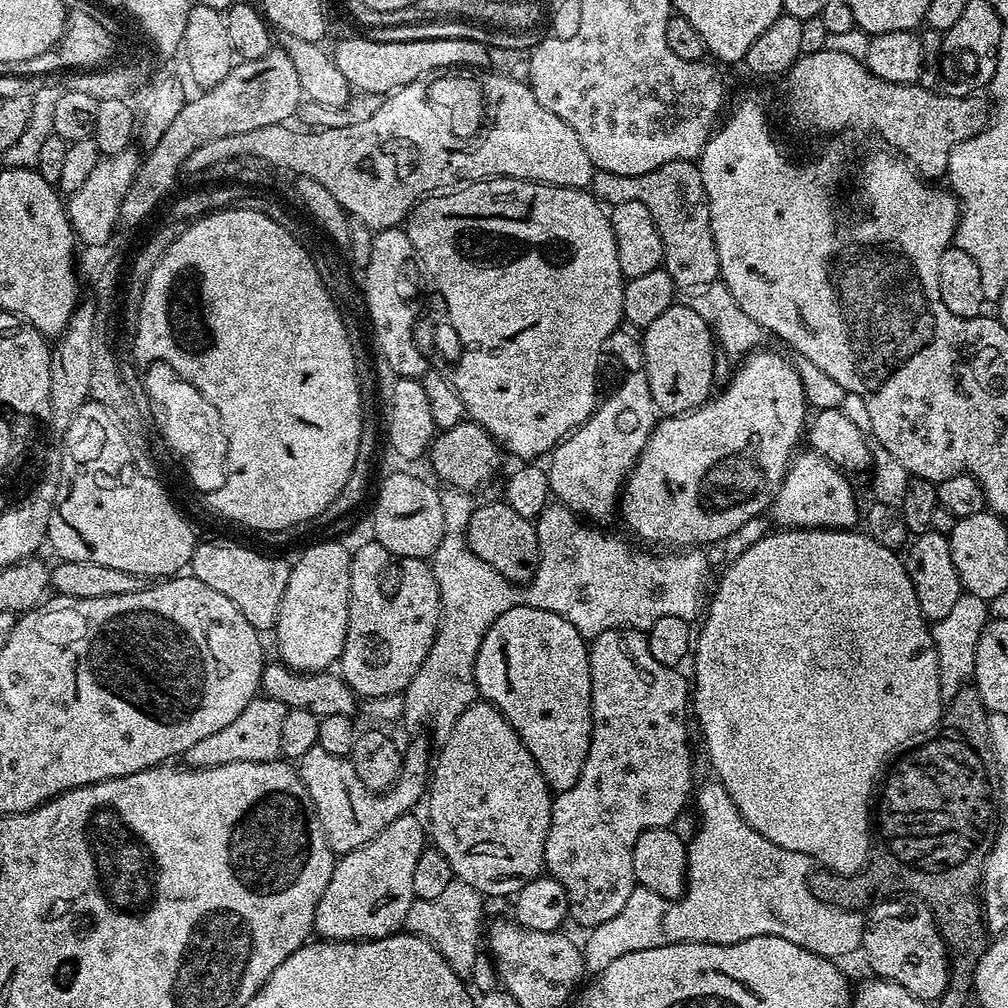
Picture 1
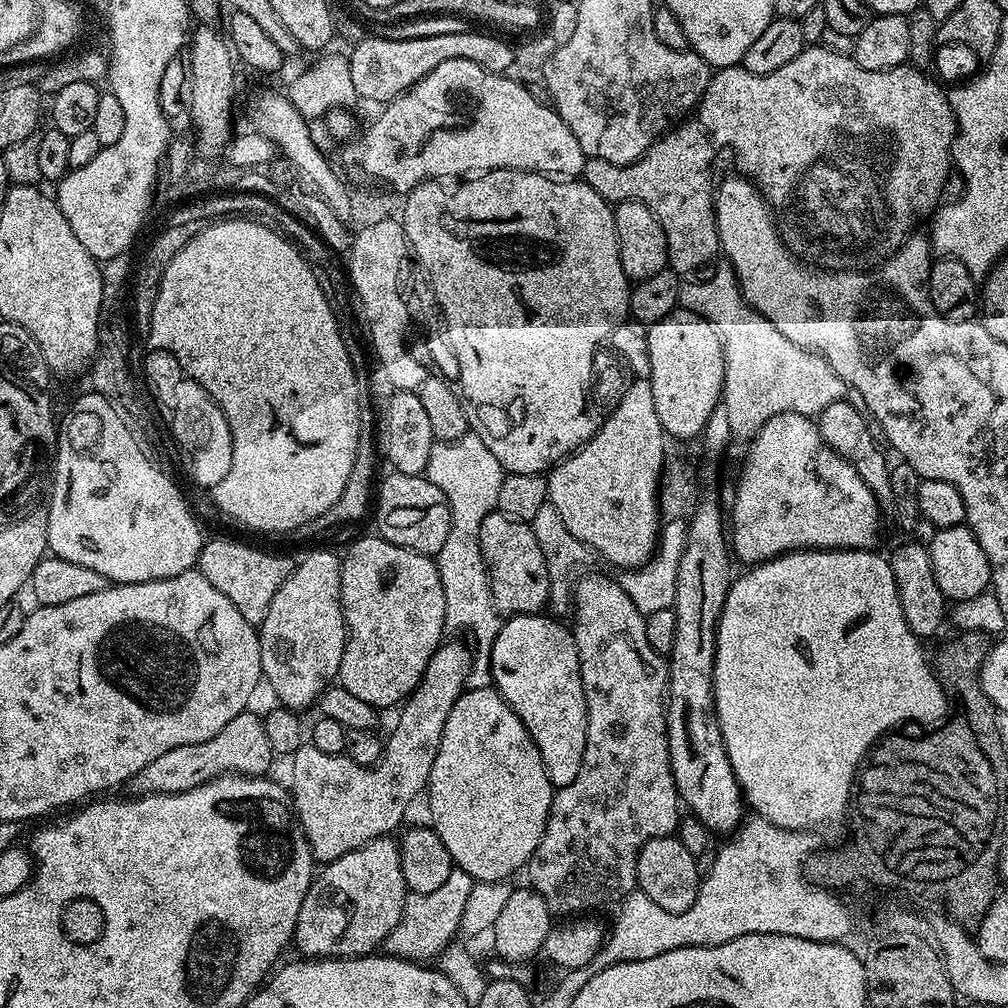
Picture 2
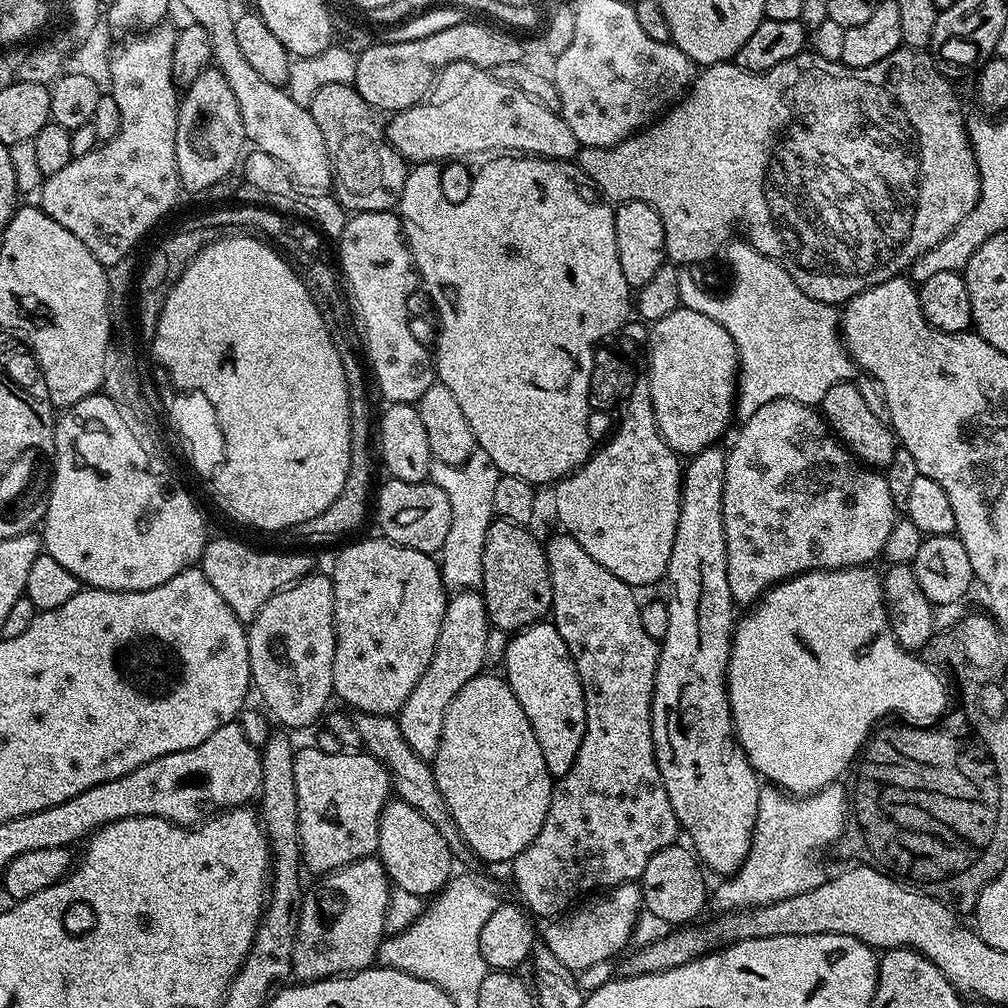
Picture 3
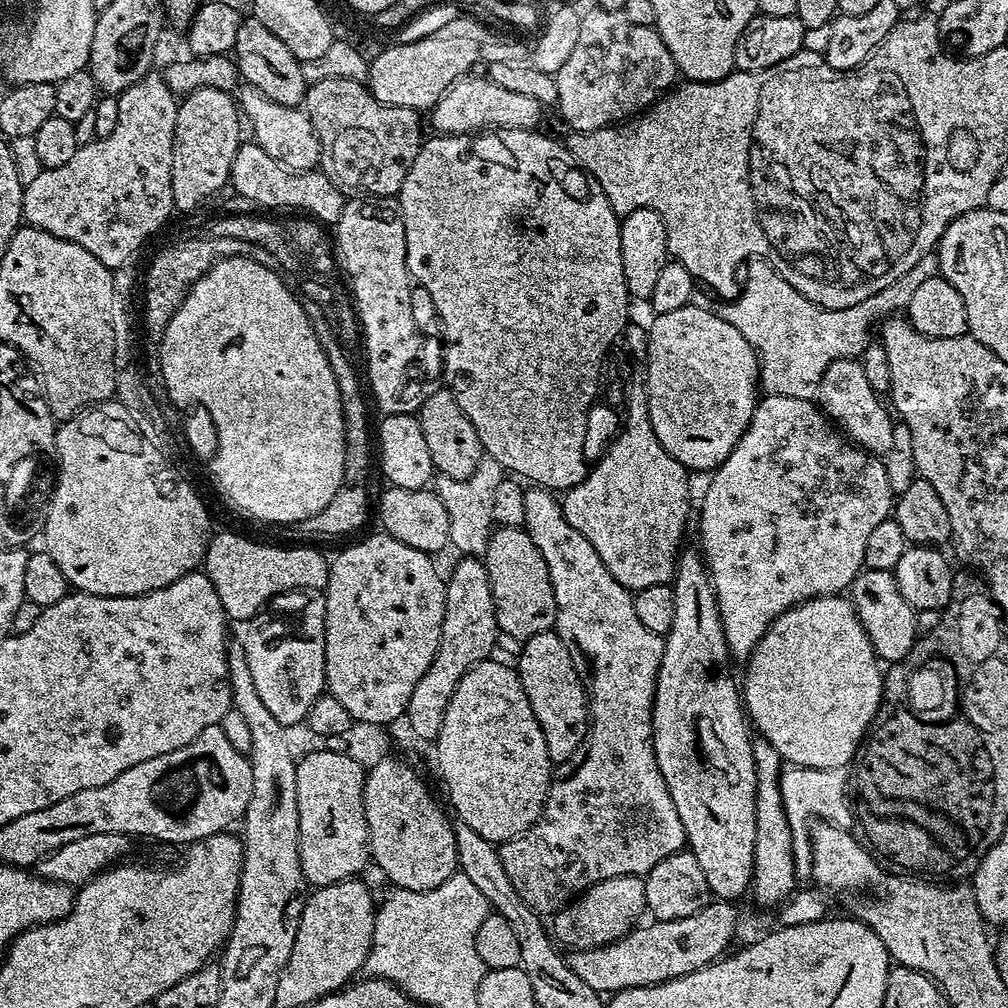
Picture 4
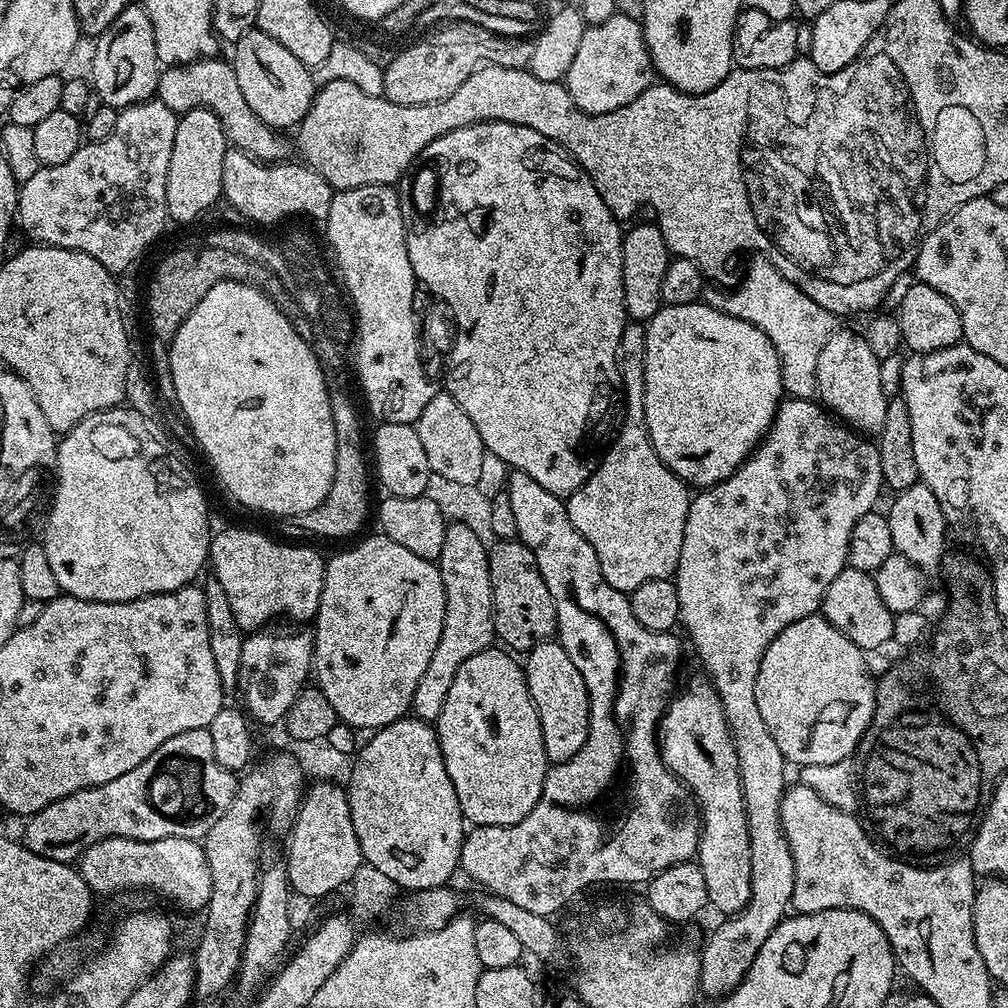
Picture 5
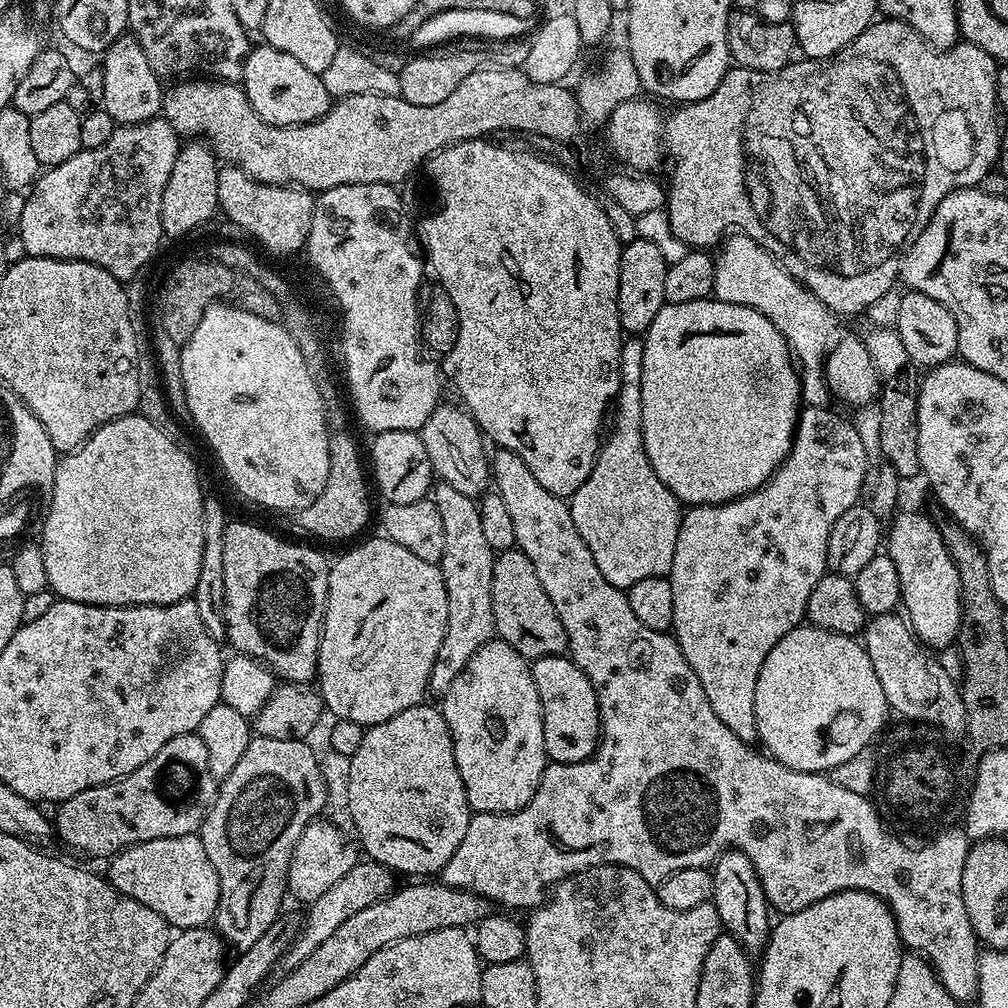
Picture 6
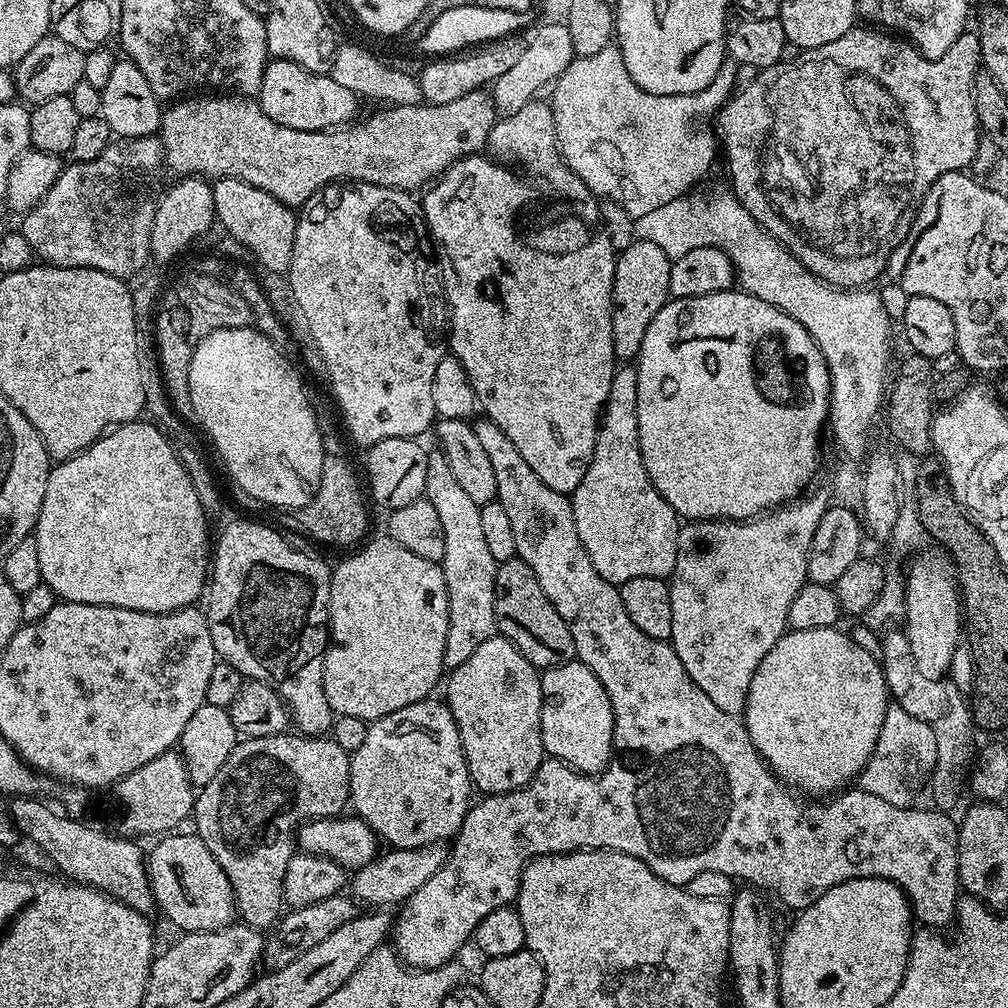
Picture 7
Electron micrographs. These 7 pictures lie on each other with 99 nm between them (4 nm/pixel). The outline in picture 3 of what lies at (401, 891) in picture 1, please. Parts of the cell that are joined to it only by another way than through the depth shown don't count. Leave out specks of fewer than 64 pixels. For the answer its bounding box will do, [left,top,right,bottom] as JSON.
[291,858,390,982]

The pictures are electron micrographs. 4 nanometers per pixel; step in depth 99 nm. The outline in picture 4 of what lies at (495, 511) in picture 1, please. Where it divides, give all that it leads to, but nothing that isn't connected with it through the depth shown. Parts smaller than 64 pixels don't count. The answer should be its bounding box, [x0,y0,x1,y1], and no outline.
[482,527,556,642]

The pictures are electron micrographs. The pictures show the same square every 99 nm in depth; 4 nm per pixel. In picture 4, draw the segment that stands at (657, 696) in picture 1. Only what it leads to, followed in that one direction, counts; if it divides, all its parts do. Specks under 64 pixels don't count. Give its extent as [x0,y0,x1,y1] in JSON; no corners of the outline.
[498,487,686,914]

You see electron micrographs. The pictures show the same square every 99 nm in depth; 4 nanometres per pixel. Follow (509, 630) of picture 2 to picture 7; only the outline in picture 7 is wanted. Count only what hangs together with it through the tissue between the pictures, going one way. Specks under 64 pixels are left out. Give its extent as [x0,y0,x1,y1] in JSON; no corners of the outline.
[540,660,614,774]

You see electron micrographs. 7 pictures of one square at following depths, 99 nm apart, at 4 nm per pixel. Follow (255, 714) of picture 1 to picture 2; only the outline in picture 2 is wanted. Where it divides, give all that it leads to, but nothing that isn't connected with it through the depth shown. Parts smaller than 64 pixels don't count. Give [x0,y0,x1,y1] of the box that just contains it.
[126,710,274,794]

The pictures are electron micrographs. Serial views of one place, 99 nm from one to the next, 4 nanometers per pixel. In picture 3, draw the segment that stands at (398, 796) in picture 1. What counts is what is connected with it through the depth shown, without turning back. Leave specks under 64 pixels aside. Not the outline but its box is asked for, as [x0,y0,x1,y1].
[294,590,488,874]

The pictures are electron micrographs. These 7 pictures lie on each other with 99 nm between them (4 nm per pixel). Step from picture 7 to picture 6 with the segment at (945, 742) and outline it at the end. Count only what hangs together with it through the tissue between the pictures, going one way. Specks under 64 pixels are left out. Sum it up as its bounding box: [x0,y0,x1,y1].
[862,612,967,735]

